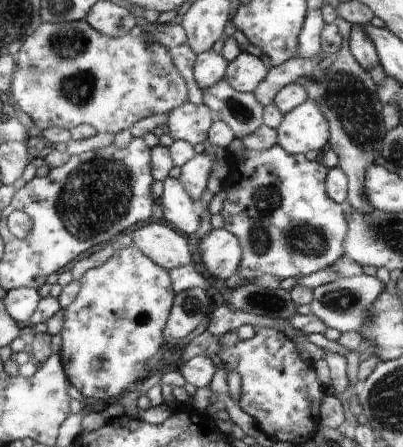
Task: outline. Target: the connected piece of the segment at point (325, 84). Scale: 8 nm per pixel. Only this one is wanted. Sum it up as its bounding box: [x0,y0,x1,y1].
[296,16,387,214]

